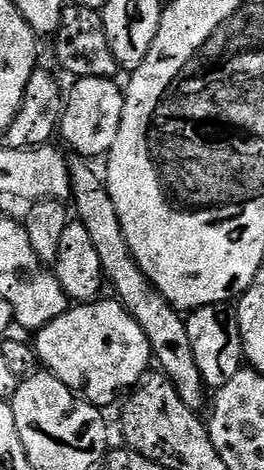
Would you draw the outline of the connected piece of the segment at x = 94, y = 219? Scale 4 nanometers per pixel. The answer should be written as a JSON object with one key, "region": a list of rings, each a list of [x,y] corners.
{"region":[[[78,159],[78,162],[75,160],[70,166],[70,191],[75,209],[73,212],[77,220],[81,221],[84,227],[88,227],[88,235],[100,254],[105,280],[109,288],[110,285],[114,288],[113,296],[121,301],[123,307],[132,315],[132,319],[140,323],[144,335],[148,335],[153,360],[162,364],[159,365],[161,372],[170,378],[186,406],[195,411],[201,410],[201,405],[205,406],[208,401],[208,386],[202,380],[200,367],[196,367],[196,355],[192,355],[186,317],[170,305],[168,299],[164,299],[162,292],[152,284],[148,275],[144,275],[128,247],[124,227],[120,225],[120,215],[116,213],[116,203],[112,203],[112,195],[105,180],[99,174],[97,177],[85,163],[85,160]]]}

